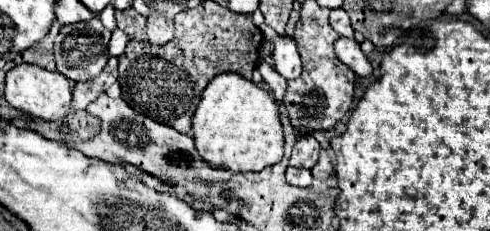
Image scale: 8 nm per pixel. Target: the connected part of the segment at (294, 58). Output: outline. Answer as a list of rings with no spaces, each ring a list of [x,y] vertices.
[[[262,25],[260,27],[262,33],[264,33],[264,39],[272,41],[274,45],[274,51],[272,51],[272,57],[274,57],[274,69],[286,77],[286,79],[296,79],[300,77],[302,73],[302,61],[300,61],[300,53],[298,53],[298,47],[296,47],[296,41],[292,37],[284,37],[284,35],[278,35],[272,27],[268,25]]]

